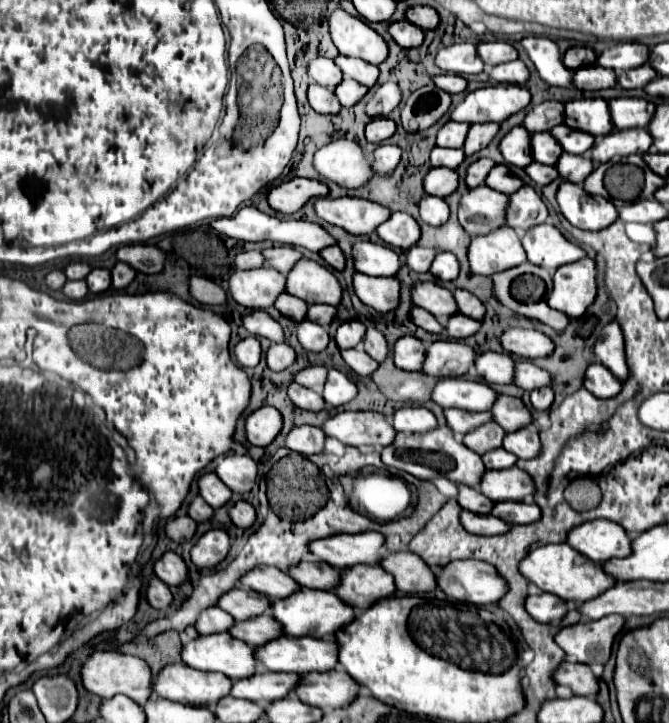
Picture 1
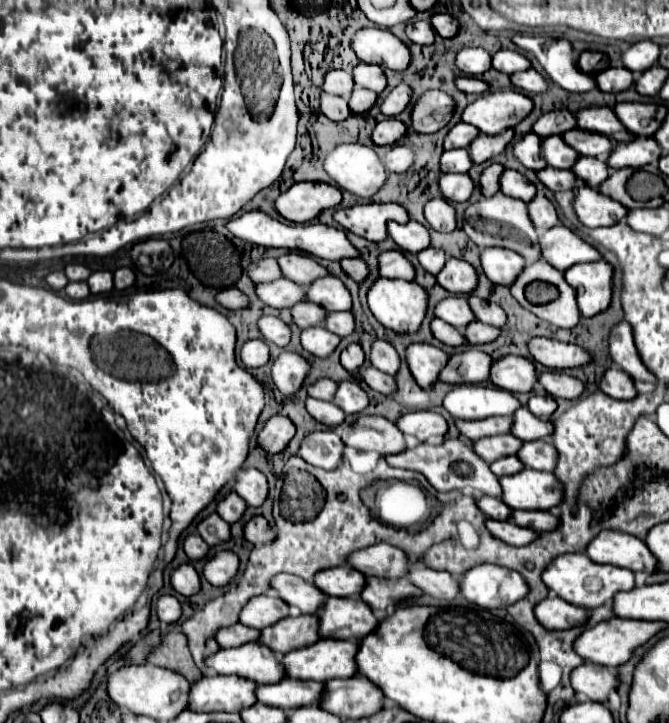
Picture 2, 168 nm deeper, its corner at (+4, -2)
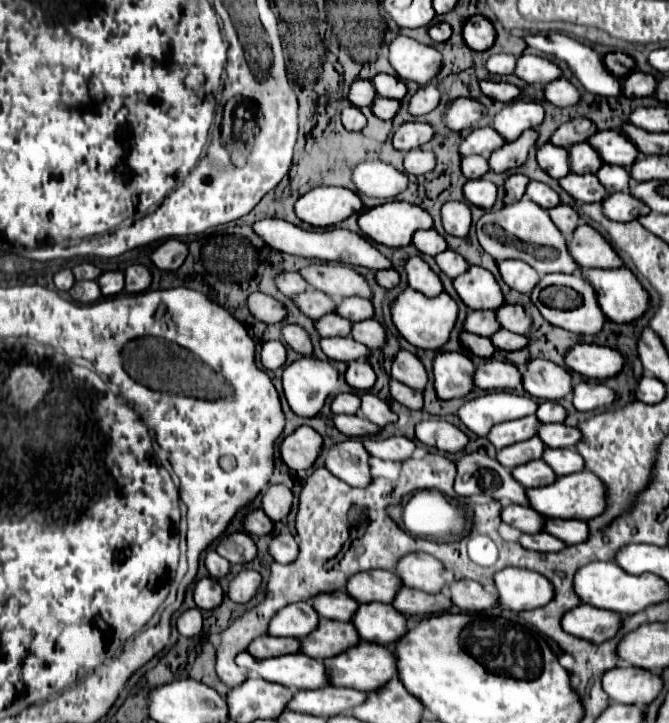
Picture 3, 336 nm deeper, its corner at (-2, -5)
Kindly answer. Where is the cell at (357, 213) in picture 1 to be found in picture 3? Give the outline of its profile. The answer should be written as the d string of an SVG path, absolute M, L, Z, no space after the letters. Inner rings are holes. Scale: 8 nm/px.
M387 202L359 216L359 226L373 242L401 248L411 244L413 232L433 228L433 218L409 202Z

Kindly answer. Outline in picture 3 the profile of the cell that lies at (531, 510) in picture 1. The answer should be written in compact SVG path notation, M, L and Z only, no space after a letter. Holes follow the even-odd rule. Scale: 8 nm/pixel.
M549 518L545 522L545 532L557 536L559 540L563 540L569 546L569 544L581 544L581 540L585 540L585 536L589 536L589 526L587 526L585 520L555 520L555 518Z

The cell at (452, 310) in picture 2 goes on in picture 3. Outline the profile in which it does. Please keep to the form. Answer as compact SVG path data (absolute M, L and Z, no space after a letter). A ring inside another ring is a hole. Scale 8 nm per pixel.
M471 310L465 320L465 330L477 336L491 336L493 332L501 330L497 324L497 316L491 310Z

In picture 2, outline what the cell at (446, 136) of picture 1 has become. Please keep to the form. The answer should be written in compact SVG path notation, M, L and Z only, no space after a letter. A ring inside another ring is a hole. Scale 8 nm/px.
M457 123L455 127L449 129L443 147L445 149L457 149L457 147L467 147L475 137L479 135L479 129L475 129L473 125L467 123Z

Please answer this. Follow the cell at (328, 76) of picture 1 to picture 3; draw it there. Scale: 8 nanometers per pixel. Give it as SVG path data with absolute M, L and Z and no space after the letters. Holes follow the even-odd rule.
M355 80L351 84L351 90L349 90L347 98L357 108L365 108L365 106L371 106L373 104L373 100L377 98L377 90L373 88L373 84L369 80Z

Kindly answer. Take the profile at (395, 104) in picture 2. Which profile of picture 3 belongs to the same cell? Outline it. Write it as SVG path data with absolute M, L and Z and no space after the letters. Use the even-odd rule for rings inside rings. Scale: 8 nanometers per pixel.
M427 84L427 86L421 86L417 90L417 94L411 96L411 102L409 102L409 112L413 116L423 116L423 114L429 114L431 110L435 110L441 102L441 92L437 92L437 86L433 84Z

